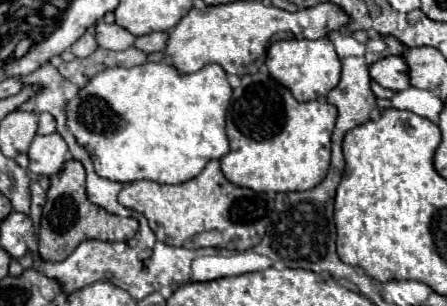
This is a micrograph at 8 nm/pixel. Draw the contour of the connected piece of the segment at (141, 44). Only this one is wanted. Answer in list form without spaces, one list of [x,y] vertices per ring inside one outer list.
[[[155,32],[155,34],[139,36],[133,46],[137,50],[143,50],[145,54],[151,54],[151,52],[161,52],[165,48],[165,42],[167,42],[167,34],[165,32]]]

